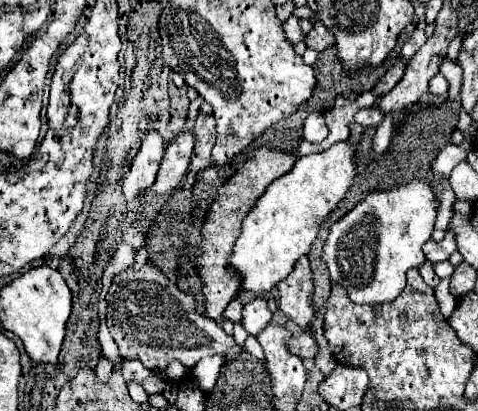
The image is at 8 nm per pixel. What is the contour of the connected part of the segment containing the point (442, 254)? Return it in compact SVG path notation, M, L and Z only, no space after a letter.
M446 230L446 236L444 236L444 240L442 242L434 242L434 240L428 240L426 244L424 244L424 254L426 254L426 258L430 260L430 262L442 262L442 260L446 260L452 252L456 252L458 250L458 246L456 246L456 236L450 232L450 230Z

